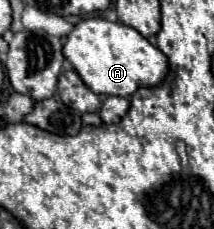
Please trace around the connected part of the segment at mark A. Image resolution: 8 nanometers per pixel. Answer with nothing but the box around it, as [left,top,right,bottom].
[63,17,169,97]

